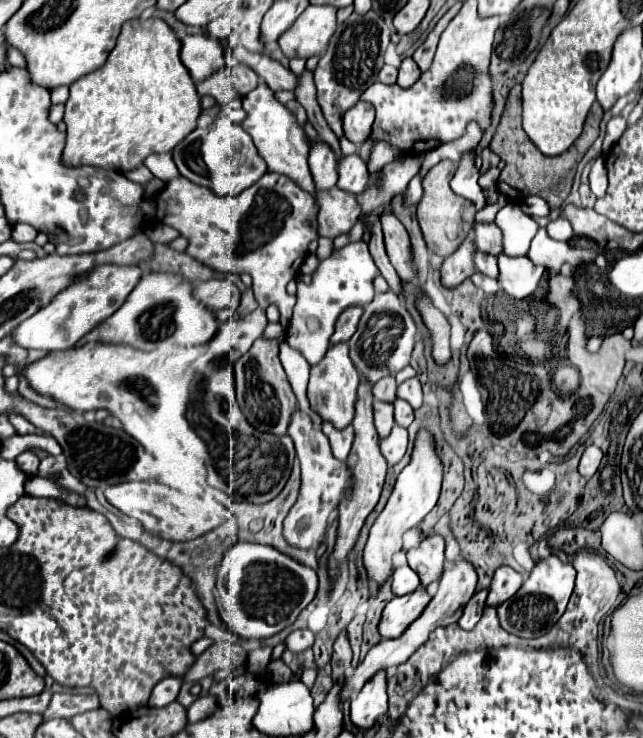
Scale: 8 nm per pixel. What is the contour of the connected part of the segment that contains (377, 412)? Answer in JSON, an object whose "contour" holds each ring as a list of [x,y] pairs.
{"contour":[[[374,400],[374,426],[380,434],[380,438],[388,436],[394,426],[394,404]]]}

